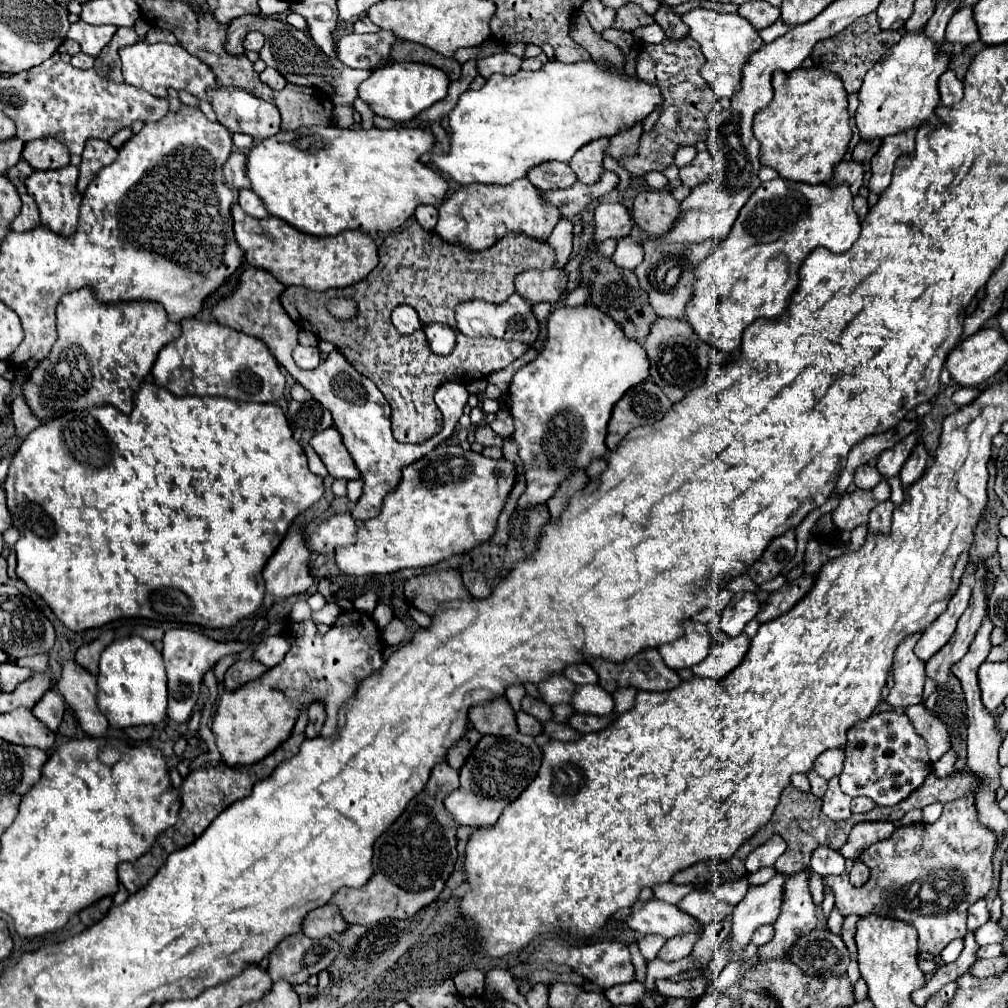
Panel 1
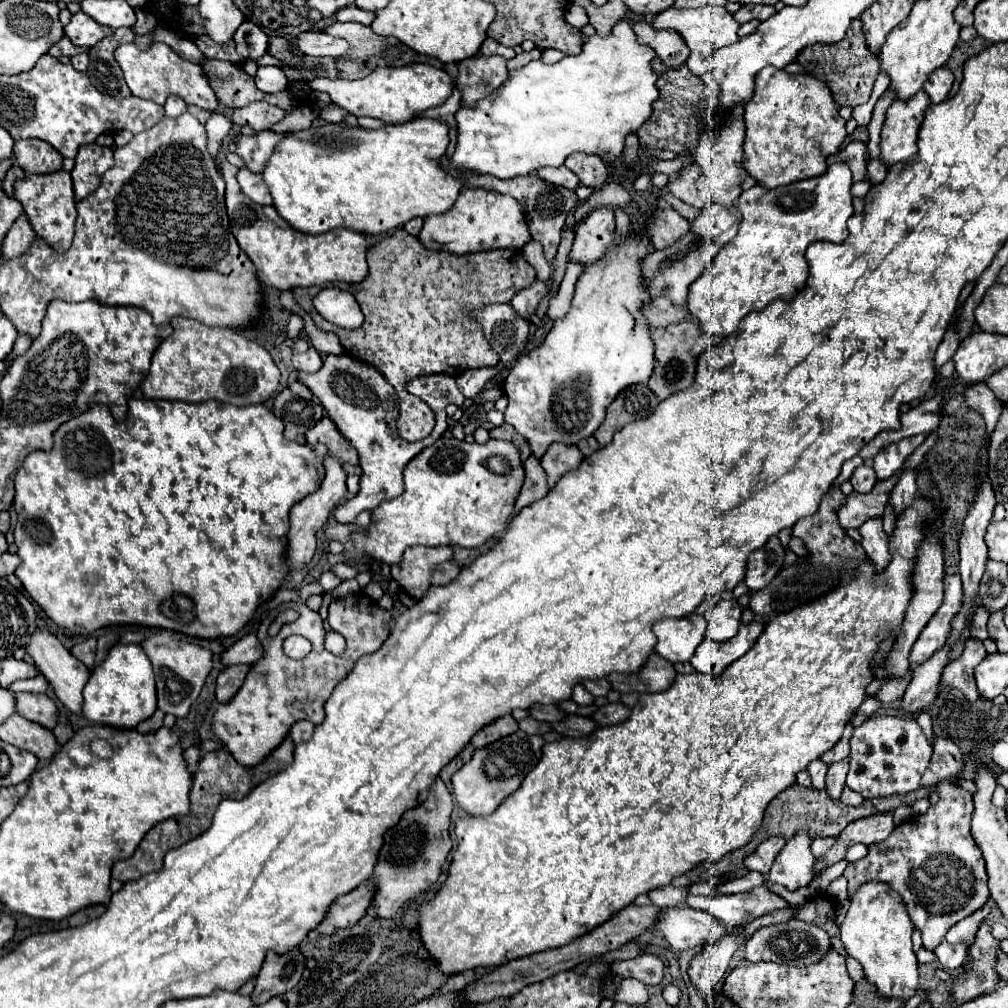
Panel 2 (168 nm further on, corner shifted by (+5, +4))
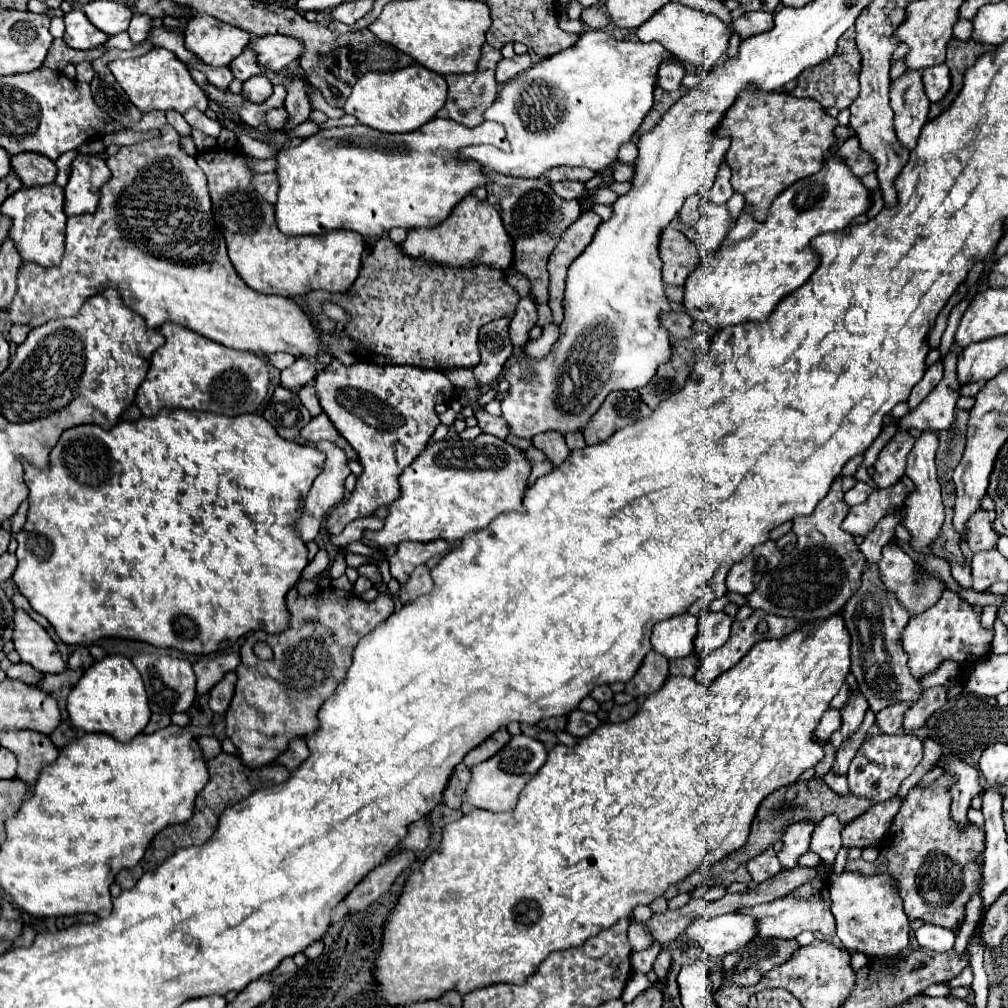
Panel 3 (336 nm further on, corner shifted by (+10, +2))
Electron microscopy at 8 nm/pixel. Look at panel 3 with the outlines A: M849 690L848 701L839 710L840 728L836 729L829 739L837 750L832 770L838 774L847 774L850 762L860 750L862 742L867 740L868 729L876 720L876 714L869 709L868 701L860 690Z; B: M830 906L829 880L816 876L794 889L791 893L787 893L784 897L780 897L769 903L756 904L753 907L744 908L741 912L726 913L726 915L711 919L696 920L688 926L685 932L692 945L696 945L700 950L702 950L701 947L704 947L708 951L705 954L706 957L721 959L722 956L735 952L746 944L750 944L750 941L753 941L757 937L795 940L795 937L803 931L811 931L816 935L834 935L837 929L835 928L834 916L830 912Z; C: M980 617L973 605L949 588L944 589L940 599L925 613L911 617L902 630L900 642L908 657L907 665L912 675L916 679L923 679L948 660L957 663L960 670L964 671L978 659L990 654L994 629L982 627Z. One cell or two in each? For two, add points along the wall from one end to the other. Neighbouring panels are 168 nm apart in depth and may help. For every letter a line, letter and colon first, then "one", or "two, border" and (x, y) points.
A: two, border (868, 708), (861, 723), (839, 745), (837, 750)
B: two, border (741, 912), (749, 914), (755, 920), (758, 936)
C: one

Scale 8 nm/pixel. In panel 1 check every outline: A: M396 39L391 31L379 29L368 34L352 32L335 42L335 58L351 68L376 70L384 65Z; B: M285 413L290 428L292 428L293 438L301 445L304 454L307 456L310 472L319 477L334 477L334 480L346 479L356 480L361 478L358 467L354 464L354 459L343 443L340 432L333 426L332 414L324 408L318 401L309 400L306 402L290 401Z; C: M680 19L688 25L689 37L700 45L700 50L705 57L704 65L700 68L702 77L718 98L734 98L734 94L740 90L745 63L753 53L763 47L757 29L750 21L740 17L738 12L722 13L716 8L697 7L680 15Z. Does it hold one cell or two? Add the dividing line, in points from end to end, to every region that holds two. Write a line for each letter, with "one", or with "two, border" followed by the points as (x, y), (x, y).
A: one
B: two, border (333, 426), (324, 428), (309, 442), (309, 445), (319, 456), (328, 474)
C: one

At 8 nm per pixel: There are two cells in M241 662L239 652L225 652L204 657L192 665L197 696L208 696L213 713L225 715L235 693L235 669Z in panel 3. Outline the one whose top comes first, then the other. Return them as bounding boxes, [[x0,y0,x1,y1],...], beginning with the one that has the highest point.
[[192,652,241,696],[208,671,237,715]]

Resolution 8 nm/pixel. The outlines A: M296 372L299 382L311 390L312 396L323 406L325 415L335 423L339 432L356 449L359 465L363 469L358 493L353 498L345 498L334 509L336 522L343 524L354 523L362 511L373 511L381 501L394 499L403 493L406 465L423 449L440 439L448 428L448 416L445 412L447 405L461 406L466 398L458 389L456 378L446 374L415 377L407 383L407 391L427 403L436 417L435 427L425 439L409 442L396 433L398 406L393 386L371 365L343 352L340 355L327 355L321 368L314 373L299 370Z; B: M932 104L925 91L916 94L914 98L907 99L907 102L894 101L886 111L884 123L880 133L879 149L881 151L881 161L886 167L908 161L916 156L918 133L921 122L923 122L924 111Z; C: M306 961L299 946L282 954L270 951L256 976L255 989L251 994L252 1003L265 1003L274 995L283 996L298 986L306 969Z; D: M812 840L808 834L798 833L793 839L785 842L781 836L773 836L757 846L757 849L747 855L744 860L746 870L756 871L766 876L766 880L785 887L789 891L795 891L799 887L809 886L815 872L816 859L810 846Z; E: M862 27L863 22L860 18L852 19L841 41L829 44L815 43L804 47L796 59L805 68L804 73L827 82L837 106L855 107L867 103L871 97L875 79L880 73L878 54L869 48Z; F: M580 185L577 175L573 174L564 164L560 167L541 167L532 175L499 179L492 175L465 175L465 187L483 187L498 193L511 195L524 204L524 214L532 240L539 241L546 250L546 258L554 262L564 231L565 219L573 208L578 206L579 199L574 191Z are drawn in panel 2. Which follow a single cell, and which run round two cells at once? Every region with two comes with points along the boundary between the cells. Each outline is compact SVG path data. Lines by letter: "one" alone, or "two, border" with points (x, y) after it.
A: one
B: one
C: one
D: two, border (786, 842), (774, 857), (766, 876)
E: one
F: two, border (532, 173), (549, 183), (565, 186), (573, 190)

